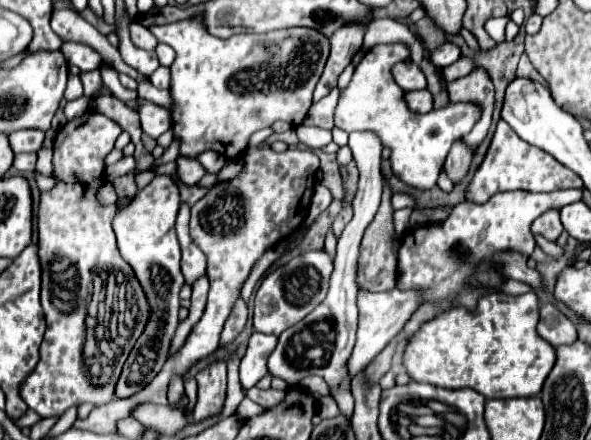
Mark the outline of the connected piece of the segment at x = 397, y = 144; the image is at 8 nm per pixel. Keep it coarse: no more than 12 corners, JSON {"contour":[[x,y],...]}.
{"contour":[[405,43],[371,47],[341,91],[335,125],[373,131],[407,185],[431,189],[479,103],[425,115],[407,107],[393,63]]}

